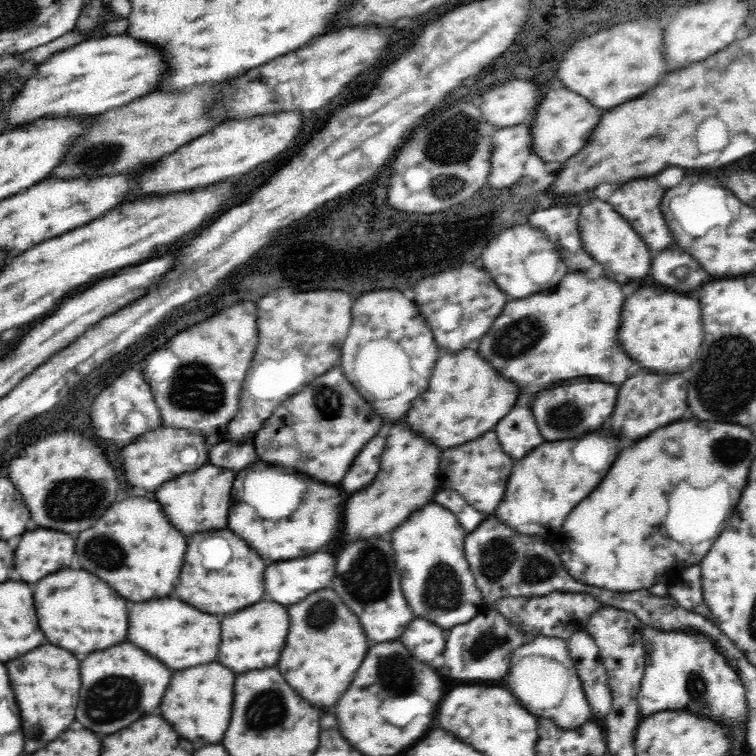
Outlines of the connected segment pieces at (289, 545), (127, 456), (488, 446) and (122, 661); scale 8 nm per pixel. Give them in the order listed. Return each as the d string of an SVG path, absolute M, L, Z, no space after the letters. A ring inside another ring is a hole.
M252 468L235 473L234 492L231 492L227 528L230 528L236 536L242 536L242 540L246 540L246 544L250 544L250 548L254 548L264 560L270 560L270 562L294 560L298 556L306 556L310 552L316 552L318 548L322 548L324 544L328 544L330 540L334 540L338 536L340 510L342 510L340 506L336 506L336 504L342 504L342 496L338 490L332 490L332 488L326 490L326 486L322 486L318 482L308 482L306 492L302 494L302 502L298 504L298 510L284 520L270 522L270 520L260 518L256 514L256 510L244 502L243 480L250 471Z
M160 426L138 436L134 444L130 444L122 450L120 468L122 468L122 474L125 474L125 479L130 480L132 488L140 488L142 492L154 492L164 482L168 482L182 473L192 472L206 464L209 449L205 448L204 444L205 438L192 430ZM186 448L194 448L194 452L196 452L196 460L193 465L184 465L186 462L182 462L182 450L186 450Z
M486 432L482 438L468 442L462 448L452 448L452 450L442 452L440 464L442 464L442 468L440 468L442 486L452 488L464 500L468 500L468 504L472 504L476 510L488 512L487 516L501 502L504 488L506 488L506 480L514 466L514 462L500 448L494 432Z
M124 642L86 656L82 660L80 676L82 676L82 692L76 710L76 722L80 722L84 728L90 728L90 732L112 734L124 726L130 726L134 720L152 714L160 706L160 700L166 692L172 672L158 660L138 650L136 646Z

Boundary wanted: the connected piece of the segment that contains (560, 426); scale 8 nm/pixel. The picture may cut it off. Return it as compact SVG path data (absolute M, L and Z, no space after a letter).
M574 378L564 386L542 392L534 402L532 412L546 442L582 438L584 434L594 432L590 428L600 428L612 415L612 410L616 406L618 386L602 382L582 382L582 380L584 378Z

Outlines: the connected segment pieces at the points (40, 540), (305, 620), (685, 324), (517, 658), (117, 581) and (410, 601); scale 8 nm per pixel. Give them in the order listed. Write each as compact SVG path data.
M36 528L26 532L18 548L14 550L14 570L20 574L20 580L26 580L28 584L34 584L42 580L46 574L58 572L58 568L68 568L74 556L74 538L70 534L62 534L56 530L46 530L46 528Z
M334 590L312 592L302 602L290 606L290 632L278 660L278 670L302 700L310 700L316 708L330 708L348 690L368 652L370 642L364 634L358 618L342 604Z
M654 288L636 290L630 298L626 298L626 308L622 308L622 332L618 332L618 340L622 340L622 348L626 348L626 356L634 360L646 372L674 374L688 370L694 358L698 356L704 339L701 325L701 306L690 296L666 294Z
M540 635L526 641L513 652L507 676L506 686L510 686L518 702L530 714L536 714L536 718L546 716L546 720L564 729L578 728L590 720L592 712L566 639Z
M126 498L118 504L109 506L108 512L98 518L90 528L76 536L76 558L86 572L94 572L100 580L106 580L110 588L114 588L128 602L146 602L152 598L168 596L174 590L174 582L178 578L180 566L186 554L186 538L172 528L172 524L164 518L164 509L160 510L156 502L148 498Z
M428 504L414 512L392 532L392 548L402 592L414 619L426 618L442 630L466 624L487 611L480 591L465 559L464 539L467 531L453 512L438 504Z

